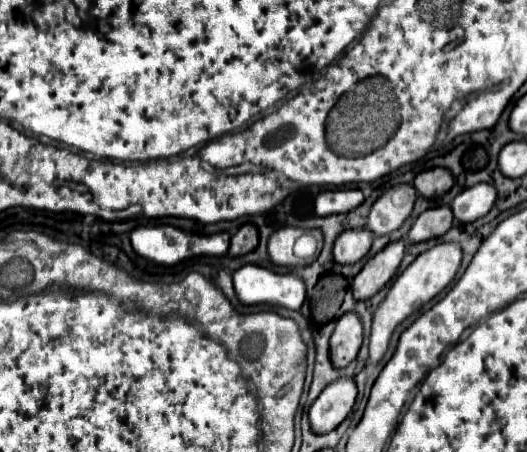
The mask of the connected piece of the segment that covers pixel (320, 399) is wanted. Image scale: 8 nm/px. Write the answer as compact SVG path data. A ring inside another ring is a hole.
M339 378L331 382L313 402L309 410L311 428L317 434L335 430L351 412L357 398L357 384L353 378Z

